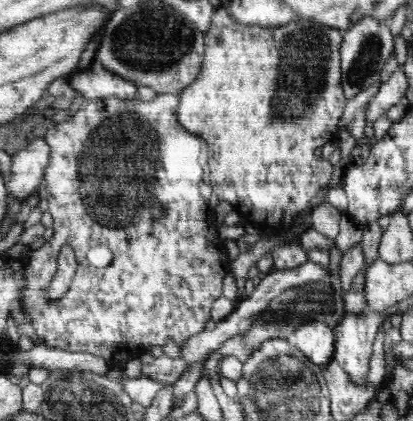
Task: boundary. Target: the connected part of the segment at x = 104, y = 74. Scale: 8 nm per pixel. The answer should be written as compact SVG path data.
M93 62L87 69L79 69L68 78L70 87L85 99L135 99L138 86L108 71L101 63Z

